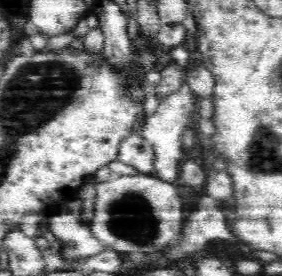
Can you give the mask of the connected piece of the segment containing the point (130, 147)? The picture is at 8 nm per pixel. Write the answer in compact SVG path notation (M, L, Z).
M142 136L123 141L119 148L118 160L134 167L139 174L152 174L154 170L154 149Z

